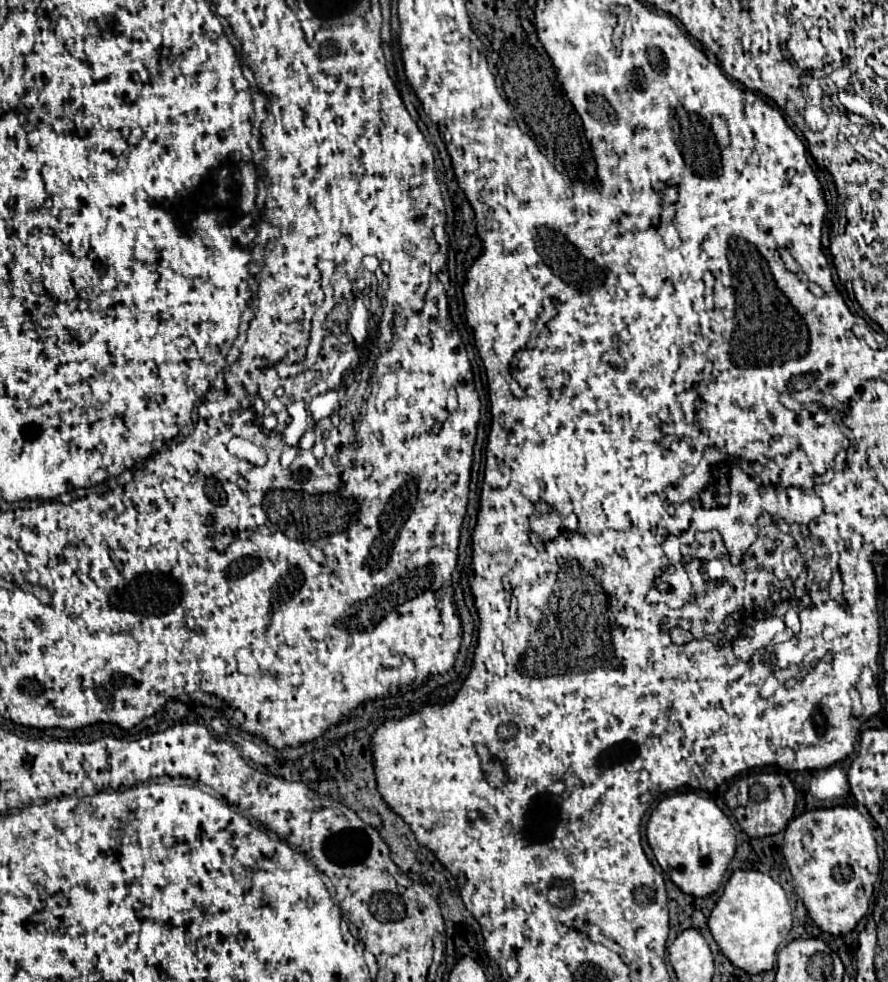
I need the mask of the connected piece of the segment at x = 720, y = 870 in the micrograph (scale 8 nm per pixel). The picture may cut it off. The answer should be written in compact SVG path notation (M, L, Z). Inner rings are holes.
M693 791L669 795L657 805L647 823L647 841L669 879L693 897L715 893L735 855L735 829L731 821L715 801Z

